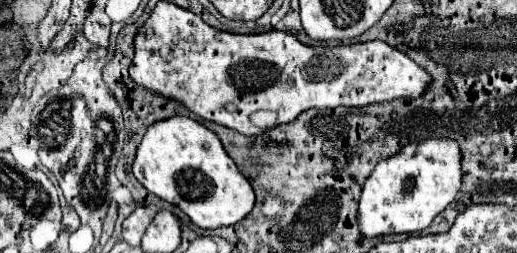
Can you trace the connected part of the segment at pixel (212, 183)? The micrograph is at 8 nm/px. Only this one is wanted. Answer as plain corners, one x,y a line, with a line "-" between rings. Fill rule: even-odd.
171,116
147,128
137,146
133,176
147,188
147,192
179,206
199,228
237,224
255,204
251,184
227,156
217,134
189,116

